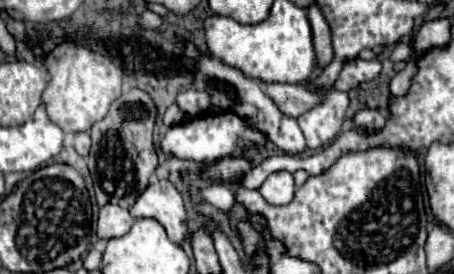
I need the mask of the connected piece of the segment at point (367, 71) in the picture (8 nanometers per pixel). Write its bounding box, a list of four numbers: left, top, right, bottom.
[336,59,382,91]

